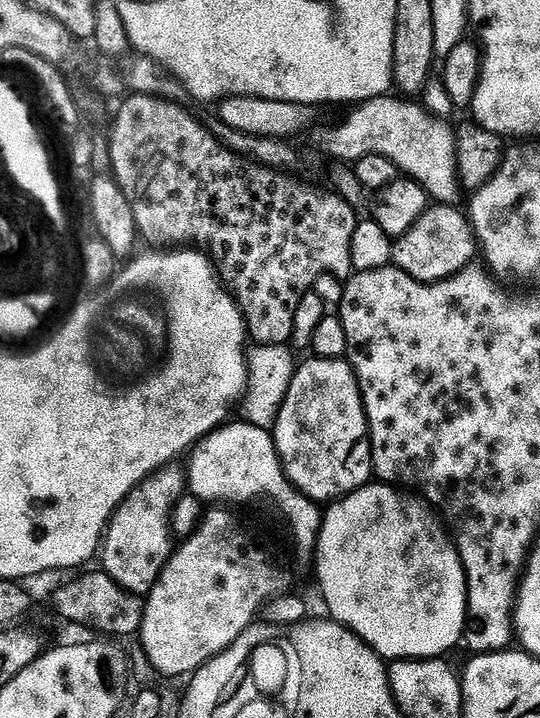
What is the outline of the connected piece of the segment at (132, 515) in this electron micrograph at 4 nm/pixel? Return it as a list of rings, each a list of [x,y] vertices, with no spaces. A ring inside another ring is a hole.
[[[169,466],[146,480],[114,517],[114,527],[102,548],[102,568],[108,573],[108,577],[126,592],[151,593],[172,558],[172,513],[177,500],[186,492],[185,473],[183,476],[178,469],[179,467]]]

